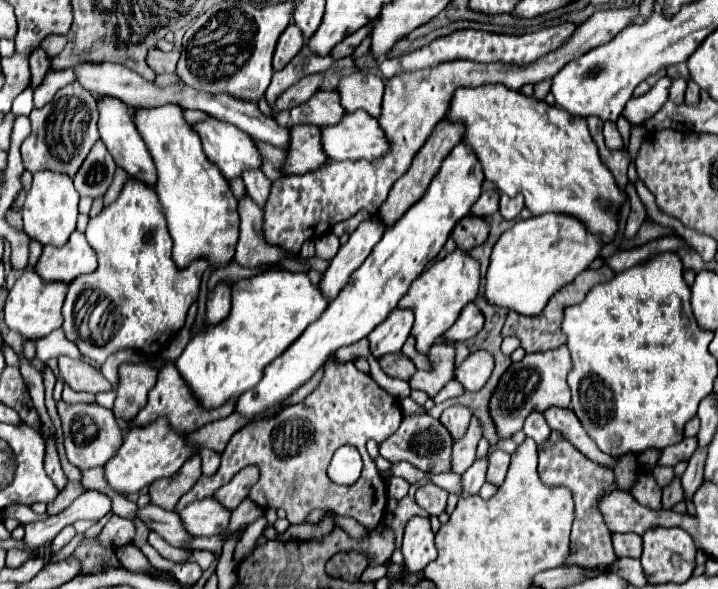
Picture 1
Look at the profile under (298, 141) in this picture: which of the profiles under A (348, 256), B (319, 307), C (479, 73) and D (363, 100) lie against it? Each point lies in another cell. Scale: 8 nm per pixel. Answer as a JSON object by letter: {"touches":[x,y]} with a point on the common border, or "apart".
{"A":"apart","B":"apart","C":{"touches":[309,171]},"D":"apart"}

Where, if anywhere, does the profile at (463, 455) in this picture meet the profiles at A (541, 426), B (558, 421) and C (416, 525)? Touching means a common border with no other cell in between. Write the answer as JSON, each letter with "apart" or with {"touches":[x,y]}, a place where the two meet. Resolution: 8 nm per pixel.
{"A":"apart","B":"apart","C":"apart"}

